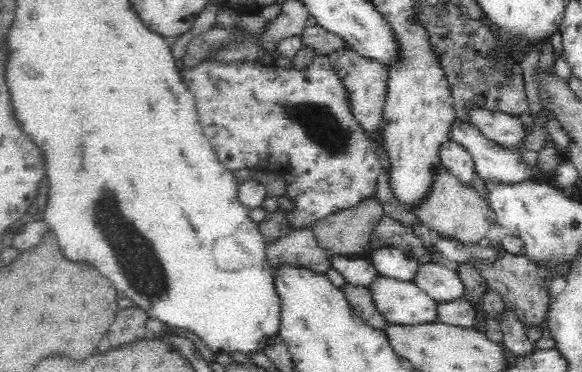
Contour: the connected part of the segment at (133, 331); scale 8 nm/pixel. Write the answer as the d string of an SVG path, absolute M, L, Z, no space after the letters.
M128 304L119 309L118 316L114 324L108 328L104 334L102 342L98 344L98 350L108 350L110 346L118 346L122 342L132 342L142 336L147 336L146 322L148 322L148 313L140 307Z

